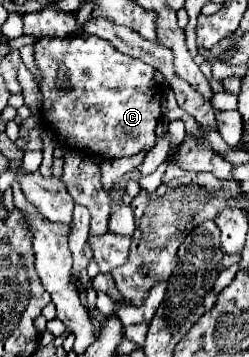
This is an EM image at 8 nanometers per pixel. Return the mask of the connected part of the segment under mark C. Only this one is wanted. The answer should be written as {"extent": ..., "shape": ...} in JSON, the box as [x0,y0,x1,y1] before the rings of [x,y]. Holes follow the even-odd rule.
{"extent":[35,35,161,159],"shape":[[[75,35],[75,37],[45,37],[35,43],[35,63],[41,71],[39,91],[43,93],[43,119],[45,125],[55,133],[57,143],[63,149],[87,151],[91,155],[99,155],[103,159],[119,159],[131,157],[143,151],[151,151],[155,147],[155,127],[161,119],[161,103],[151,103],[157,87],[153,81],[154,68],[140,59],[129,57],[105,39],[93,35]],[[59,65],[65,65],[69,71],[69,85],[65,89],[55,85],[55,77],[59,73]]]}

